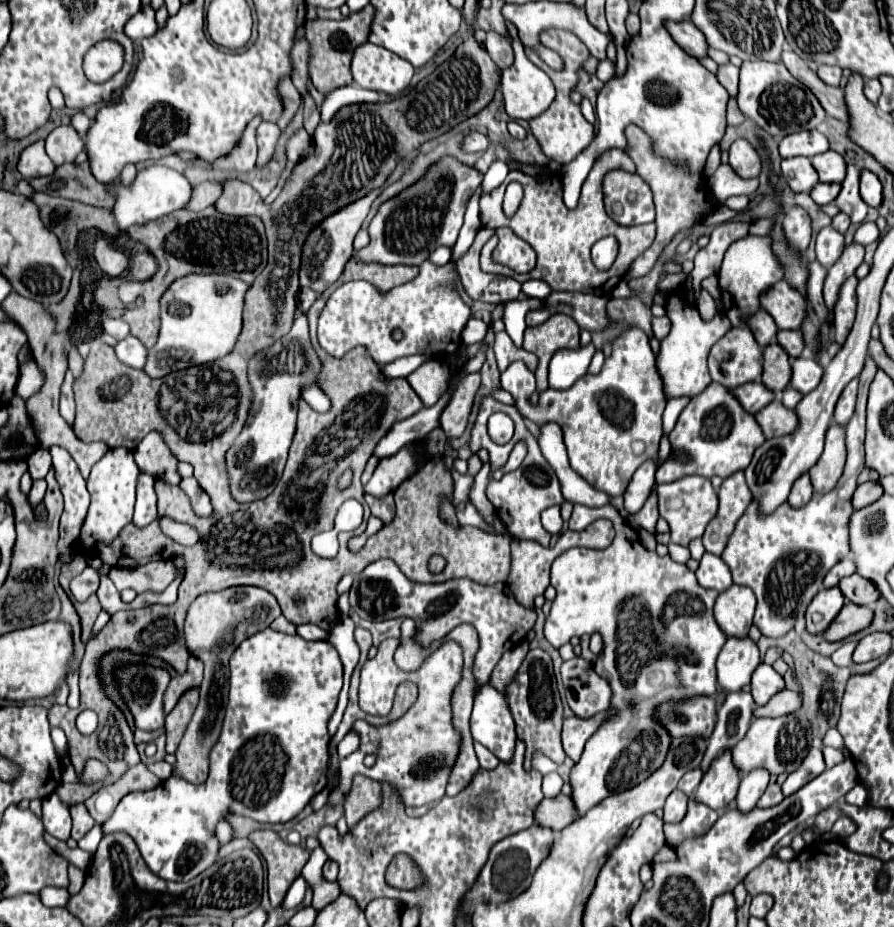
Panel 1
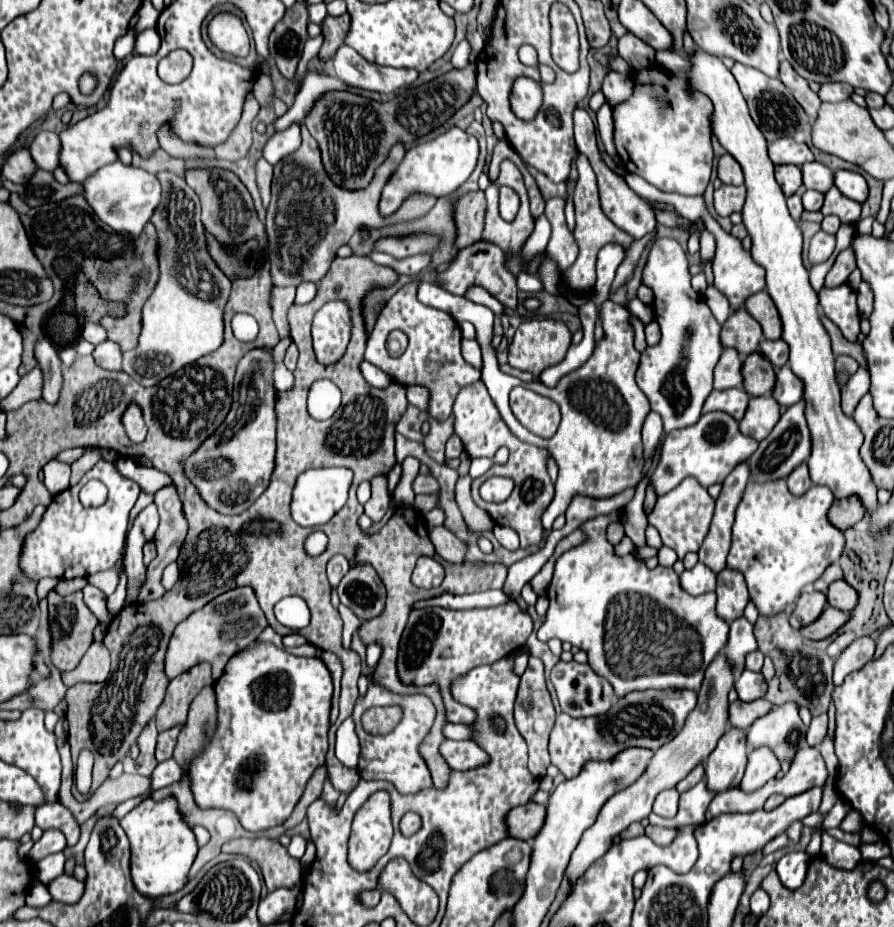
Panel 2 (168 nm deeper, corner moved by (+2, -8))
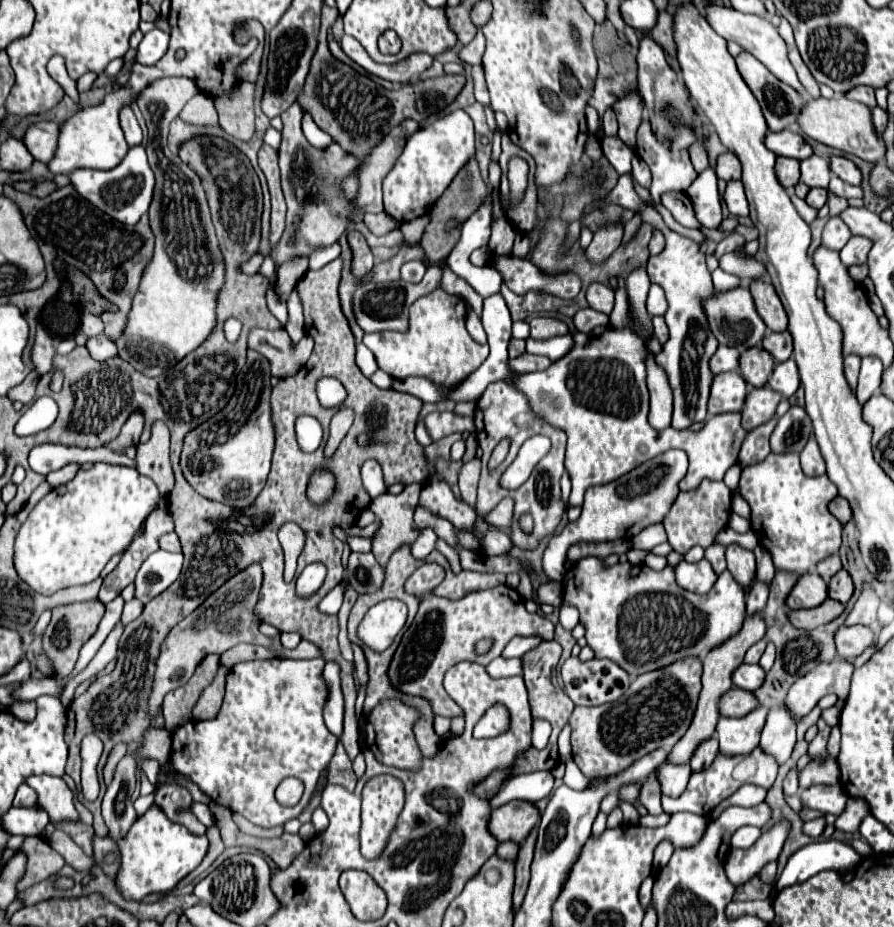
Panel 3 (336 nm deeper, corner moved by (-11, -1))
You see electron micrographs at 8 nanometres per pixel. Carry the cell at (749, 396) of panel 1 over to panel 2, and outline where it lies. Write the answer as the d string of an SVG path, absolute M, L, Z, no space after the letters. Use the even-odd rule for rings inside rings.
M732 388L732 390L712 390L712 394L706 398L706 404L702 408L702 414L708 412L726 412L734 420L740 422L740 418L746 412L750 396L742 388Z

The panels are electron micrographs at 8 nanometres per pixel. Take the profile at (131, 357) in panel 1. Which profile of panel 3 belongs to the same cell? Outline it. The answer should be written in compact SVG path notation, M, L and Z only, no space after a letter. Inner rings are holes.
M101 333L97 337L91 337L87 341L87 349L89 349L91 357L97 359L97 361L105 361L105 359L117 357L117 345L115 345L115 341L109 339L105 333Z

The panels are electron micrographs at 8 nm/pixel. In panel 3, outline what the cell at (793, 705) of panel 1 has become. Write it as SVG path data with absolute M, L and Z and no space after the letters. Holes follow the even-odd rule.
M737 687L727 691L719 703L719 711L723 717L745 717L745 715L749 715L749 711L753 711L757 707L759 707L757 697L749 691L741 691Z

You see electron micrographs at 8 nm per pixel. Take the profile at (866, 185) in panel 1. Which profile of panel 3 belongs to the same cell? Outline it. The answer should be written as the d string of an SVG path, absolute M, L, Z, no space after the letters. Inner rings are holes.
M831 157L831 171L849 185L861 185L861 169L845 157Z

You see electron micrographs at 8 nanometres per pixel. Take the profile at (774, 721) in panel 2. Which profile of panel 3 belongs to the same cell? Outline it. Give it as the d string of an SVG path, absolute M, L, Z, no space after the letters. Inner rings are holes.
M835 659L833 663L819 663L809 675L797 679L787 693L783 707L793 715L793 719L801 721L821 697L829 693L849 693L849 681L853 673L853 663Z

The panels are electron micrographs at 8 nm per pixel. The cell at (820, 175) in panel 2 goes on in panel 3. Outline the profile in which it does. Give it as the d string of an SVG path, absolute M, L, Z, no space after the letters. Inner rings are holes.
M811 155L809 159L801 161L801 181L809 187L827 187L829 179L829 159Z

